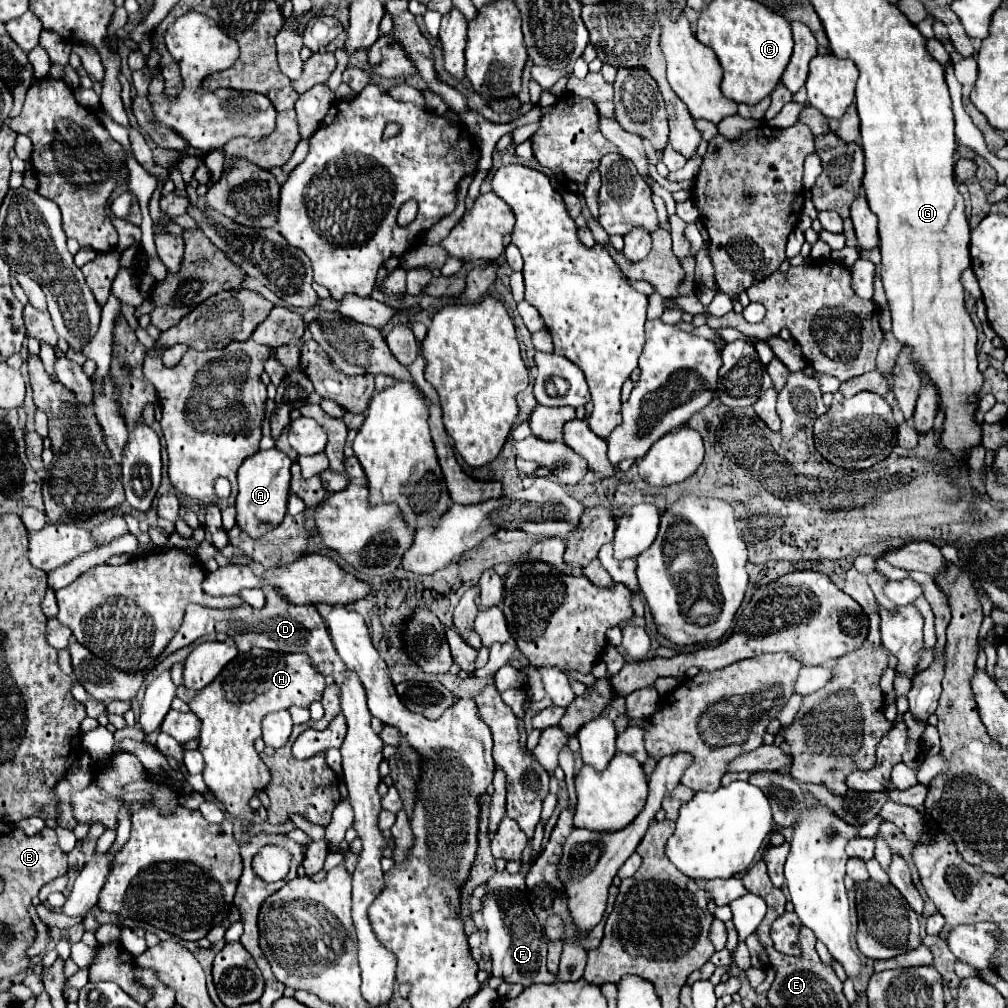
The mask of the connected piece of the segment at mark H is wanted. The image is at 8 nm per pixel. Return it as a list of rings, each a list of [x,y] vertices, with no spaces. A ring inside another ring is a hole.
[[[252,648],[250,652],[238,654],[216,680],[190,702],[192,712],[202,720],[198,750],[206,760],[204,782],[226,812],[242,822],[244,832],[248,832],[254,822],[254,810],[250,810],[248,800],[270,784],[268,766],[254,750],[254,740],[262,736],[262,718],[270,710],[284,710],[288,706],[308,708],[314,700],[322,698],[324,688],[324,676],[312,668],[308,654]]]

